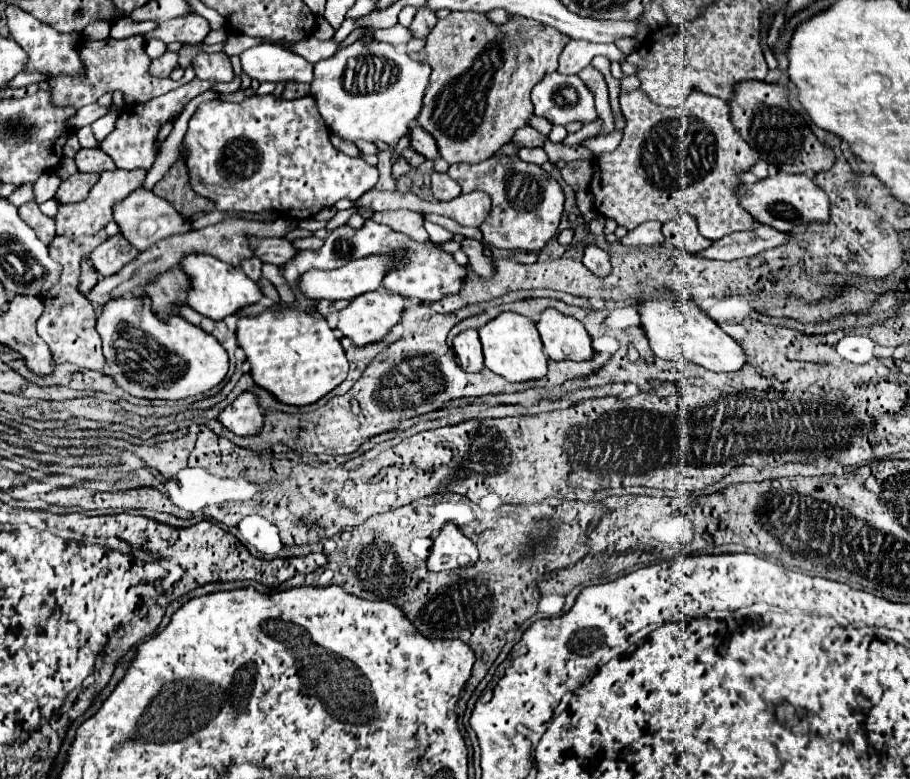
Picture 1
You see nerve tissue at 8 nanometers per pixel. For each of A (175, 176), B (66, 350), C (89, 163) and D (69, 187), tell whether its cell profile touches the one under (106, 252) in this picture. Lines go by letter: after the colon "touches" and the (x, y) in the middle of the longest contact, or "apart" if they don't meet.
A: apart
B: touches (97, 245)
C: apart
D: apart

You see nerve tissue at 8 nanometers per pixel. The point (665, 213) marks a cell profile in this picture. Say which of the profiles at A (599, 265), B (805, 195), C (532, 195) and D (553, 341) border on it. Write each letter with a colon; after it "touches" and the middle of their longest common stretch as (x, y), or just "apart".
A: apart
B: touches (742, 206)
C: apart
D: apart

